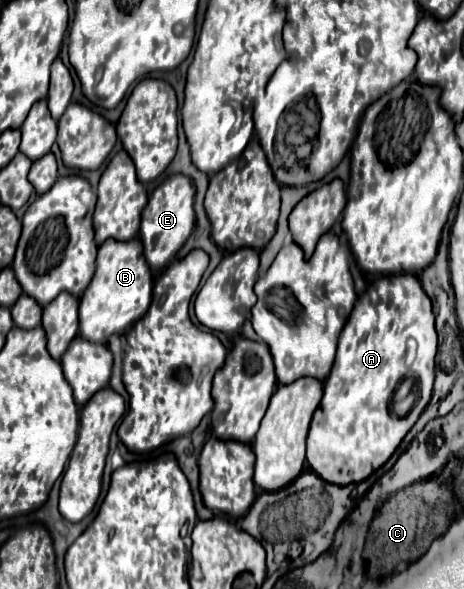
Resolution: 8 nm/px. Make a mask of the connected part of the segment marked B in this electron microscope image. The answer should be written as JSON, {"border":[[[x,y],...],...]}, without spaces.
{"border":[[[108,238],[98,248],[96,274],[80,296],[80,336],[90,342],[108,342],[112,334],[126,332],[140,320],[152,302],[152,272],[142,254],[138,238],[120,242]]]}

